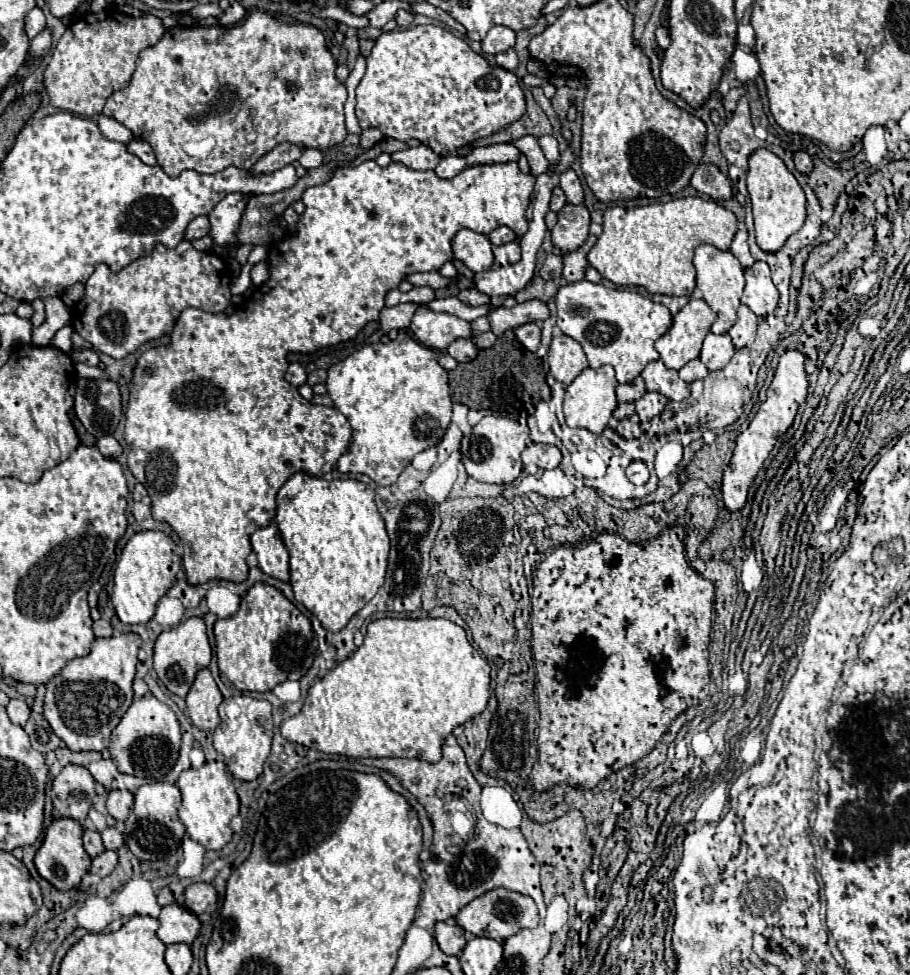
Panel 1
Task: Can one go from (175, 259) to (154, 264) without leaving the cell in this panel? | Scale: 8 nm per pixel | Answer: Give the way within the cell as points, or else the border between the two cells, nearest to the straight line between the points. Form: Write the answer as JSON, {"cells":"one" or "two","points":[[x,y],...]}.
{"cells":"one","points":[[164,267]]}

